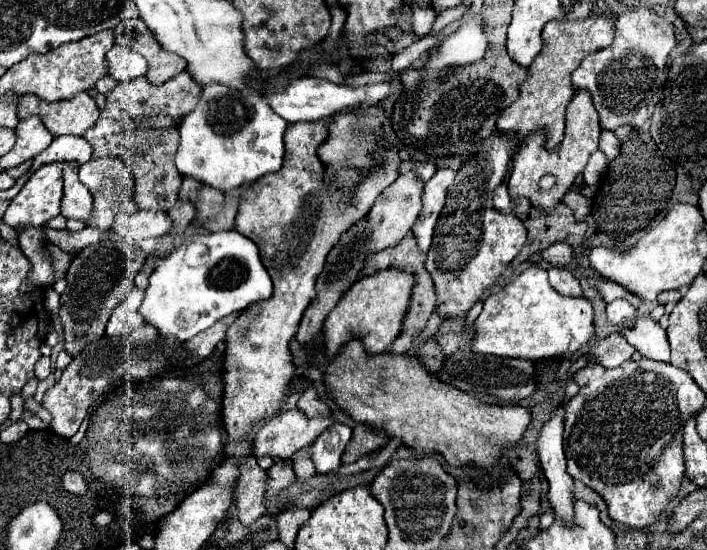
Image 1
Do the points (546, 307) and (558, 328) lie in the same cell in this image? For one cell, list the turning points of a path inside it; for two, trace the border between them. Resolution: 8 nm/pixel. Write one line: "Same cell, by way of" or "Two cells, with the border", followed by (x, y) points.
Same cell, by way of (548, 319)

